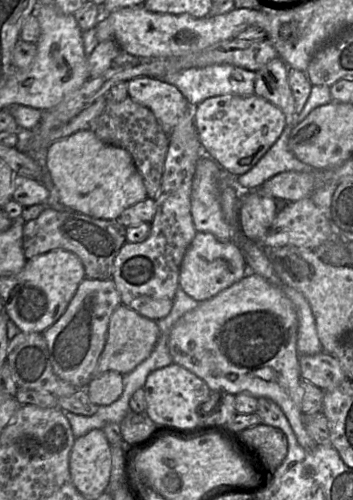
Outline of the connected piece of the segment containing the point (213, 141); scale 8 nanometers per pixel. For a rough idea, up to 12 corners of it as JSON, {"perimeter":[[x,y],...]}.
{"perimeter":[[258,95],[194,108],[206,155],[234,176],[251,170],[286,116]]}

